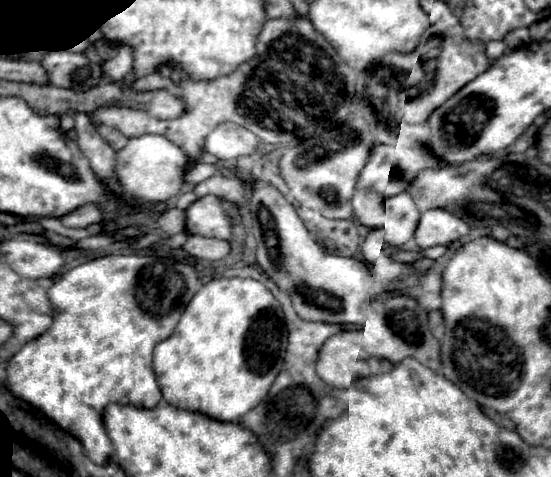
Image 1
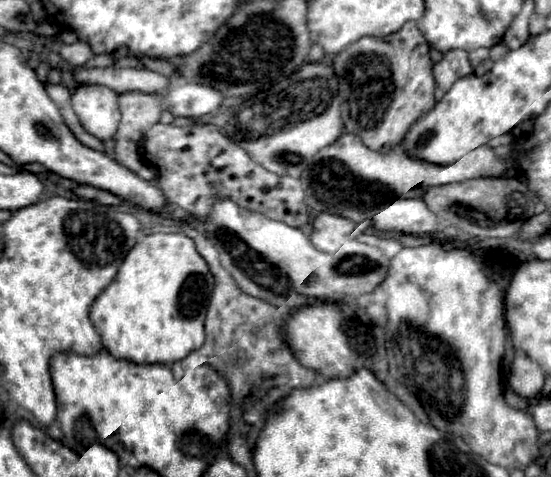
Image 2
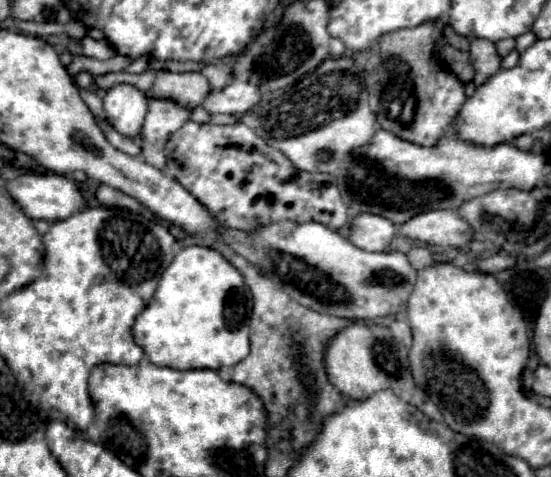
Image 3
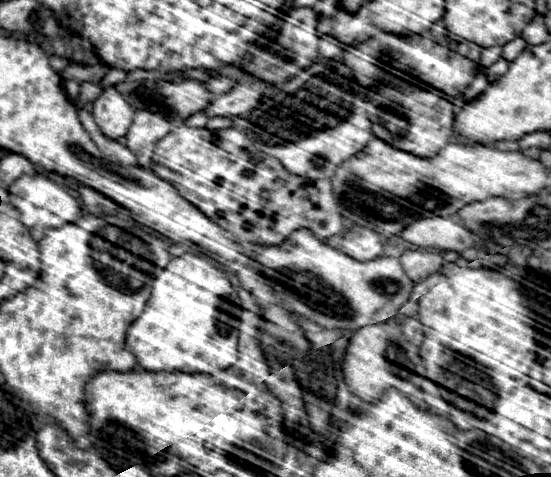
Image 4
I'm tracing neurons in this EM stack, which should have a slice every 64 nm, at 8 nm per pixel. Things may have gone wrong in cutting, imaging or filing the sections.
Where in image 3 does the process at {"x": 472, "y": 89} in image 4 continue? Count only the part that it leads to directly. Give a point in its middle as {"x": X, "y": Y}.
{"x": 487, "y": 62}

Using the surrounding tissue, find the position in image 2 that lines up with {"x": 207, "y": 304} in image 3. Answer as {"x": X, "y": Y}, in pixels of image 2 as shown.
{"x": 166, "y": 290}

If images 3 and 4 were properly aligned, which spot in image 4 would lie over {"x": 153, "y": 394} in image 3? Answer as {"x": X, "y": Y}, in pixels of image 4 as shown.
{"x": 144, "y": 400}

